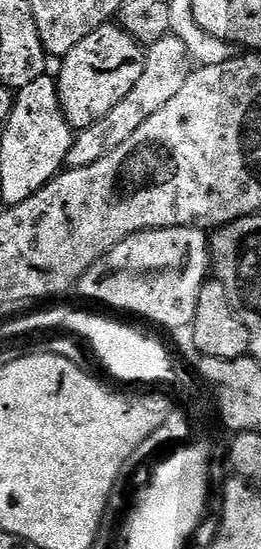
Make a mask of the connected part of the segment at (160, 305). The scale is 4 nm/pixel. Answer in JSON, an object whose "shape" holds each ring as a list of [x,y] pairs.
{"shape":[[[150,228],[122,240],[81,277],[77,285],[87,300],[144,316],[163,328],[194,324],[201,286],[212,267],[209,236],[201,228]]]}

